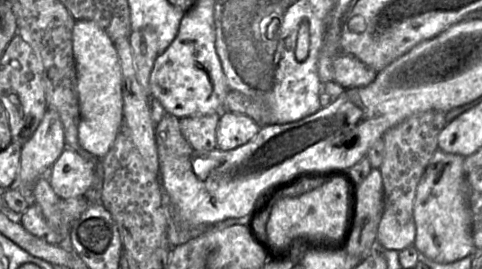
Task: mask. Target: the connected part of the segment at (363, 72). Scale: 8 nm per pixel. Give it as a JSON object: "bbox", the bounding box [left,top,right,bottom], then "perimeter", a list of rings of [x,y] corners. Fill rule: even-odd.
{"bbox":[333,53,377,90],"perimeter":[[[340,53],[333,60],[333,78],[346,90],[365,87],[372,83],[377,72],[356,57]]]}

